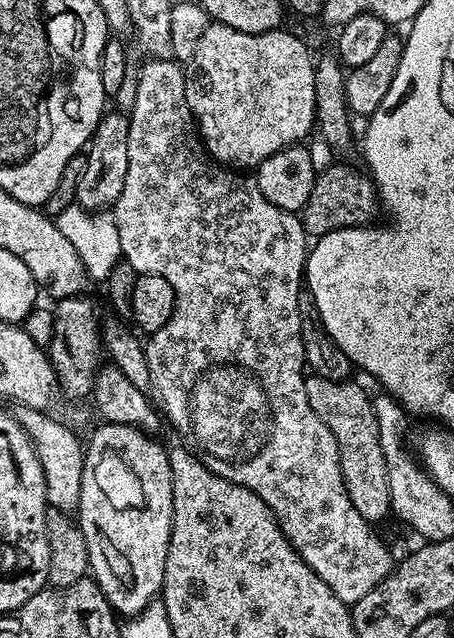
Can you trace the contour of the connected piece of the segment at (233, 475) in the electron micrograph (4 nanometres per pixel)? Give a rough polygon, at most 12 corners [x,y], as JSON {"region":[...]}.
{"region":[[151,58],[112,214],[150,387],[344,601],[390,551],[308,405],[308,236]]}

